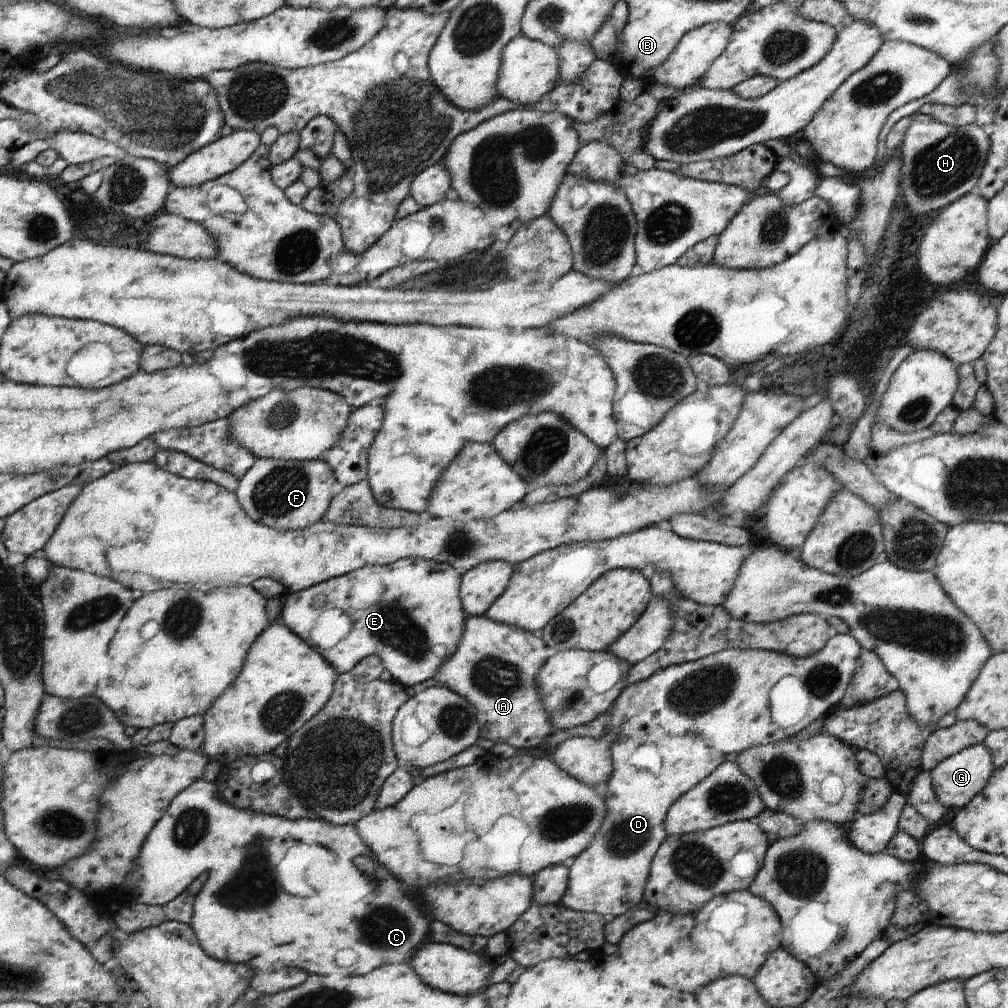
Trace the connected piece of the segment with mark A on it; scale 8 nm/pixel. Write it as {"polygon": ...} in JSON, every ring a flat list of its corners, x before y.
{"polygon":[[467,616,464,633,457,650,436,670,434,677,449,690,466,698,476,708,480,735,495,744,506,743,516,747,519,753,540,750,547,738,554,732,539,700,535,679,546,660,556,654,556,650,544,645,539,633,500,623,483,616]]}

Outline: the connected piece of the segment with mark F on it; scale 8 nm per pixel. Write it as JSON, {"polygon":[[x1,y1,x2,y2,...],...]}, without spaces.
{"polygon":[[260,458,240,478,235,496,253,522,269,528,294,531,307,528,326,517,333,500,331,488,336,482,330,466,319,459,288,461]]}

